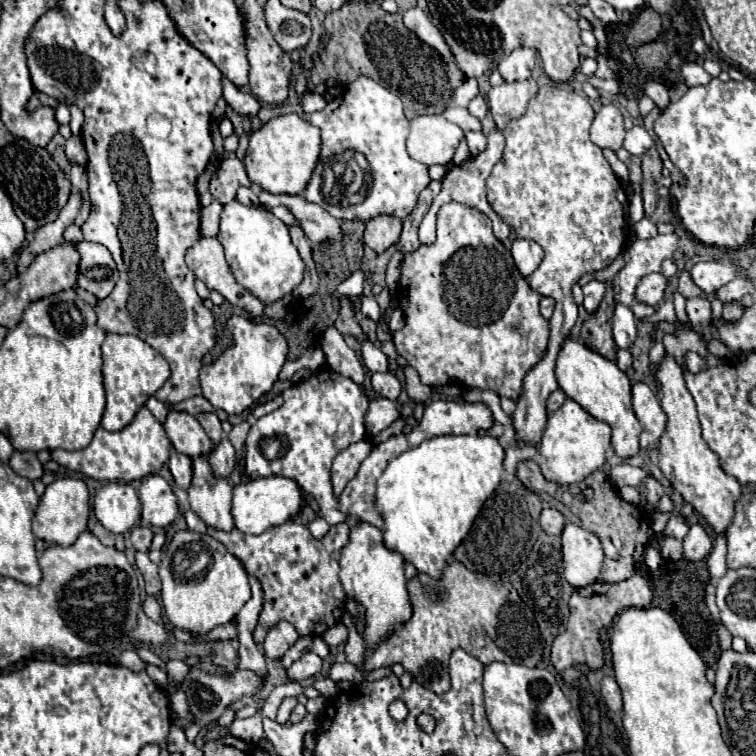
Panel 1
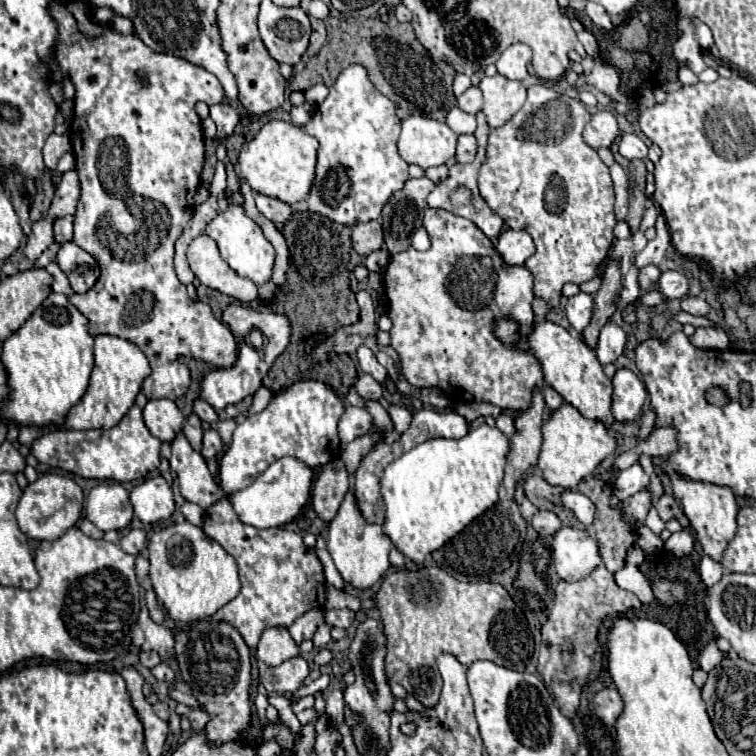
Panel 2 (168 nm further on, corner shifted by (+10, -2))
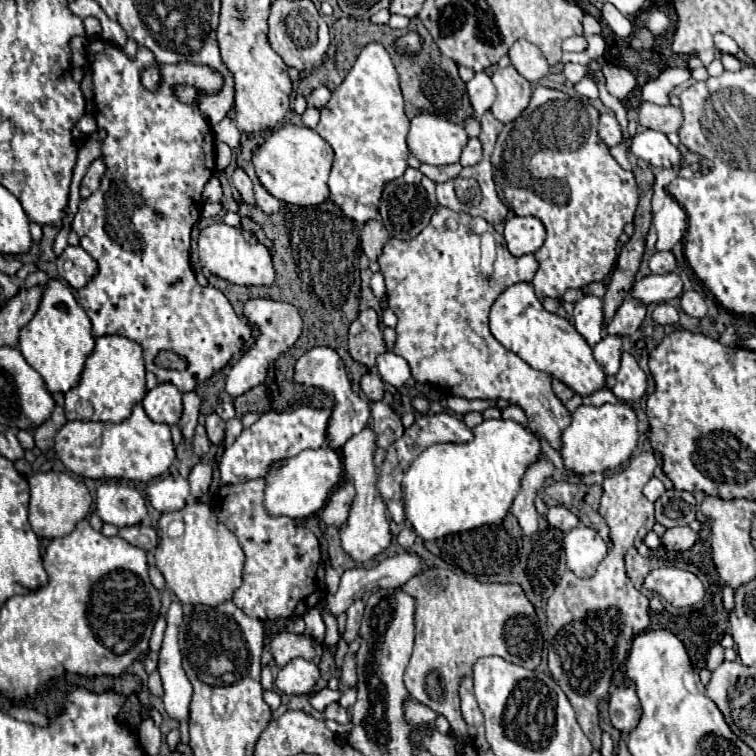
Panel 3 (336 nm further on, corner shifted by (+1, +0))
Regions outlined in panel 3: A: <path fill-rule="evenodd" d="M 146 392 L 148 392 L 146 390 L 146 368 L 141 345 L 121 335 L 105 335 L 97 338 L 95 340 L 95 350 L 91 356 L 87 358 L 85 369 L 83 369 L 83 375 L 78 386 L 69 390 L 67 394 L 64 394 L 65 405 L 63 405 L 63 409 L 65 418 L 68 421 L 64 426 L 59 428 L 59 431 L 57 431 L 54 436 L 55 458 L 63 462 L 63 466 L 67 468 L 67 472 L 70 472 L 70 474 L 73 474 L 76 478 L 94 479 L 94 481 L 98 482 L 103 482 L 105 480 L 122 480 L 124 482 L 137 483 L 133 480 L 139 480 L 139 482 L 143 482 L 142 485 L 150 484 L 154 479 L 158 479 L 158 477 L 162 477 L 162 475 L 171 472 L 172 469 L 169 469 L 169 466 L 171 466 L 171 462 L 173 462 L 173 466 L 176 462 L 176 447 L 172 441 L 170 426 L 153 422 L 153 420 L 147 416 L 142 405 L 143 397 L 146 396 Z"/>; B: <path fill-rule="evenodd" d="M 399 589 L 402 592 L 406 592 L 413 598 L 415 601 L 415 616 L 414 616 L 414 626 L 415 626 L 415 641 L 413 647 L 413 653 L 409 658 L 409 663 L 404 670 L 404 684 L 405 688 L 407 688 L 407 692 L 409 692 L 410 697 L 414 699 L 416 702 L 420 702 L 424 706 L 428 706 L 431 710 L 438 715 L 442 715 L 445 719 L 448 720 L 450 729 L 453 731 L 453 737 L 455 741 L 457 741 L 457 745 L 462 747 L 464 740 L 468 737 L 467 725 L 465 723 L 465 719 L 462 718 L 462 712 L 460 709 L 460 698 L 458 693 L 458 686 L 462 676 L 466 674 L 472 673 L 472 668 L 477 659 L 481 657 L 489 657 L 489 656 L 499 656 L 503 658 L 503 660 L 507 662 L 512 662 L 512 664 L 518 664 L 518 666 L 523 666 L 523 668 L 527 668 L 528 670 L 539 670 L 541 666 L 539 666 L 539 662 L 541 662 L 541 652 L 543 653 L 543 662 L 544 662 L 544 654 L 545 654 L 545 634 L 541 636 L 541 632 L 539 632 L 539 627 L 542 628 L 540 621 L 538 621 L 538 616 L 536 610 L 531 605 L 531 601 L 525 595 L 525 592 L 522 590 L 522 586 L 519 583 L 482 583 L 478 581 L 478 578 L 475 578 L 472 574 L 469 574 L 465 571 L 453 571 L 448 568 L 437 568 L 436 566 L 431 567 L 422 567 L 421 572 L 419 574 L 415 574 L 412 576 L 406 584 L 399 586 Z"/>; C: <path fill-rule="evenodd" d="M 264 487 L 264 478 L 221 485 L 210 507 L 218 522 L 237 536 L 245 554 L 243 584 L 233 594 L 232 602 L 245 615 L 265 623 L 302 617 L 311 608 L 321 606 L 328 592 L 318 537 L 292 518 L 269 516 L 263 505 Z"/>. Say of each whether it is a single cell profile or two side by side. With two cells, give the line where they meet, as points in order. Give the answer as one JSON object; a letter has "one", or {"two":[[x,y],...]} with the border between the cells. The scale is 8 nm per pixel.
{"A":{"two":[[141,403],[138,402],[132,408],[129,415],[118,422],[68,421]]},"B":"one","C":"one"}

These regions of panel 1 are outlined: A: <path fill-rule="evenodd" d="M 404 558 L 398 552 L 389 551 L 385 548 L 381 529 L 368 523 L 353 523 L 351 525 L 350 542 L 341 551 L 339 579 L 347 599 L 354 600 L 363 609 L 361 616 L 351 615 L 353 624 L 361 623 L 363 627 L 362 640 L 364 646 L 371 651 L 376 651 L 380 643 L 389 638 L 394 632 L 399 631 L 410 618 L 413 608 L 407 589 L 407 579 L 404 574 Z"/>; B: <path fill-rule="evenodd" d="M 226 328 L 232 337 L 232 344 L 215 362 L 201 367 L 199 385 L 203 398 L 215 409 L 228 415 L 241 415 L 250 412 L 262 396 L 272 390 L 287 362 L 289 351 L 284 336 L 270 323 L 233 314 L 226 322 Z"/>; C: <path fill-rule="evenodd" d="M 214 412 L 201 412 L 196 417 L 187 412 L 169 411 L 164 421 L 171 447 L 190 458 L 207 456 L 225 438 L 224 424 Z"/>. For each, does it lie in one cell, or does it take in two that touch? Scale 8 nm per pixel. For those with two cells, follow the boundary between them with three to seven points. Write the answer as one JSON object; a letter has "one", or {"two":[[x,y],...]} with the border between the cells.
{"A":"one","B":"one","C":{"two":[[196,417],[195,419],[199,425],[215,444]]}}

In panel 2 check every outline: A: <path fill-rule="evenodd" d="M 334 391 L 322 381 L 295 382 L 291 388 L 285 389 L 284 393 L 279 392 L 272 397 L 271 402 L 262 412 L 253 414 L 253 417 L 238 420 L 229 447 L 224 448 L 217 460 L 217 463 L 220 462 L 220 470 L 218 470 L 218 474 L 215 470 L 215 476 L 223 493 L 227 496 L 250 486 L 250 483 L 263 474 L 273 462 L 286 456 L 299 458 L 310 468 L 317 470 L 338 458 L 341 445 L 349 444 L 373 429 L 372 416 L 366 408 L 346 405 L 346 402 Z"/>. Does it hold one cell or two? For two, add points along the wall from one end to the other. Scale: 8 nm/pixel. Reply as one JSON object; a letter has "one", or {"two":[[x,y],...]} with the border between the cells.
{"A":{"two":[[346,405],[341,411],[337,422],[338,441],[341,444]]}}

